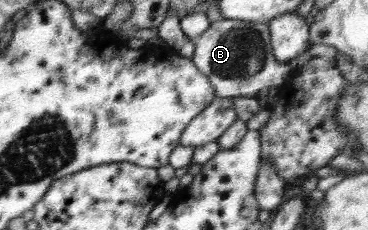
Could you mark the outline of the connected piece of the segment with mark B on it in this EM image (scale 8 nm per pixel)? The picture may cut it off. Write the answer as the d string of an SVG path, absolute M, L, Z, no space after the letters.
M223 18L212 22L196 38L191 61L207 76L220 98L257 97L262 89L278 88L292 76L288 65L275 59L268 23L262 20Z

